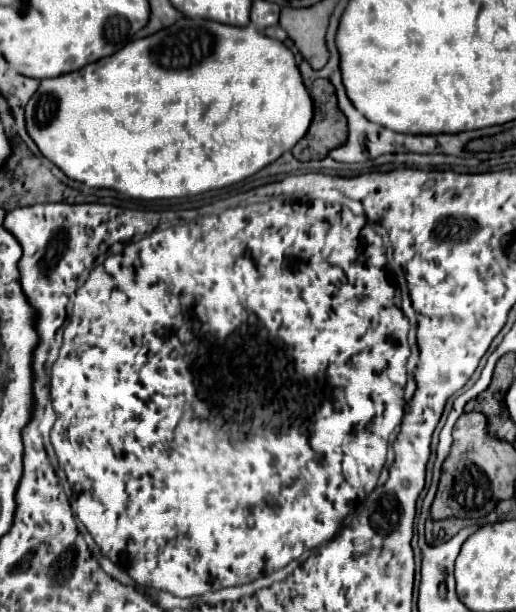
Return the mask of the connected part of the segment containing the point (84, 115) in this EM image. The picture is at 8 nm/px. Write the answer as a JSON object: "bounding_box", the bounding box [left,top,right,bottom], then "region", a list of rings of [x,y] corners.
{"bounding_box":[26,17,312,199],"region":[[[186,17],[178,19],[174,25],[150,37],[130,41],[118,53],[102,61],[90,63],[82,67],[80,71],[40,81],[38,91],[34,93],[34,97],[30,97],[26,105],[28,135],[38,145],[40,153],[46,159],[50,159],[58,169],[62,169],[68,179],[80,181],[88,187],[114,189],[134,199],[178,199],[178,197],[190,197],[190,195],[198,195],[212,189],[230,187],[258,173],[266,165],[274,163],[282,153],[290,151],[304,137],[304,133],[310,127],[310,121],[312,121],[312,99],[308,89],[302,83],[300,71],[296,67],[296,61],[290,49],[286,49],[280,41],[270,39],[262,35],[260,31],[256,31],[252,23],[246,27],[232,27],[232,25],[222,25],[208,19],[186,19]]]}

